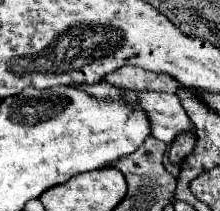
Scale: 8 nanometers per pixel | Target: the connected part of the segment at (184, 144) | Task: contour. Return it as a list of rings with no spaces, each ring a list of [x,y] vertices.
[[[186,130],[182,134],[178,134],[170,146],[170,160],[174,164],[180,164],[196,146],[196,132],[194,130]]]

